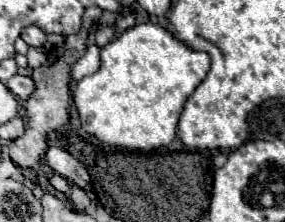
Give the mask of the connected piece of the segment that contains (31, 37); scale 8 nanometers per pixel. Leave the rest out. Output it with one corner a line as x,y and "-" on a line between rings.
31,25
31,27
27,27
27,29
21,33
21,39
23,39
27,45
31,45
31,47
43,47
47,35
45,35
39,27

